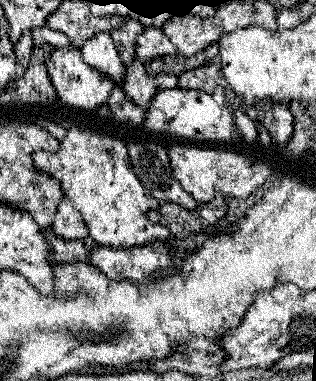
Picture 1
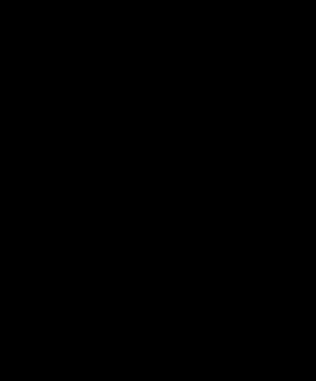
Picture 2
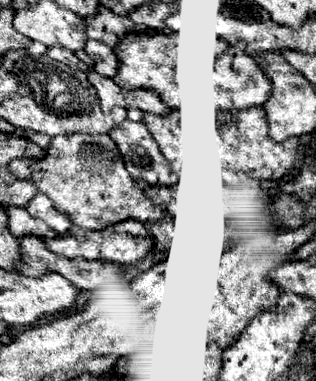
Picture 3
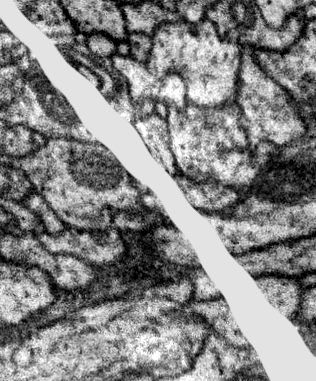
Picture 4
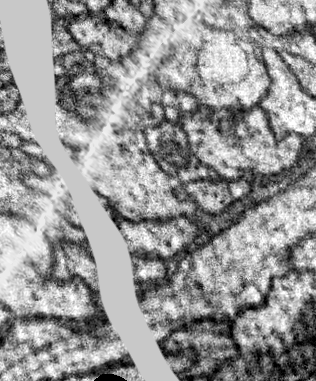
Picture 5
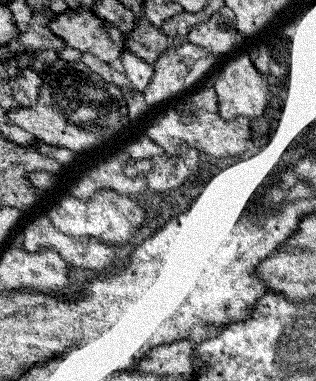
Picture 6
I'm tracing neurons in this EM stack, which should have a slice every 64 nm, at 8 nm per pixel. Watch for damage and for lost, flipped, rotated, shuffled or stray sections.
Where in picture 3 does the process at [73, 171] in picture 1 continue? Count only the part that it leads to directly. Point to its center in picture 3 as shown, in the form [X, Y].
[86, 174]

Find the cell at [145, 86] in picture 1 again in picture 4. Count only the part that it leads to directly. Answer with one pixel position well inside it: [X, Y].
[144, 18]

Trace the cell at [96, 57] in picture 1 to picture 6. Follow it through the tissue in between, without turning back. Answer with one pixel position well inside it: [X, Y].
[111, 12]

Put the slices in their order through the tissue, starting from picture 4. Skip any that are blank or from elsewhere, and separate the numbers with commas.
4, 3, 6, 5, 1

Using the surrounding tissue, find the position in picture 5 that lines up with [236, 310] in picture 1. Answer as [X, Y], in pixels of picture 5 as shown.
[261, 288]

